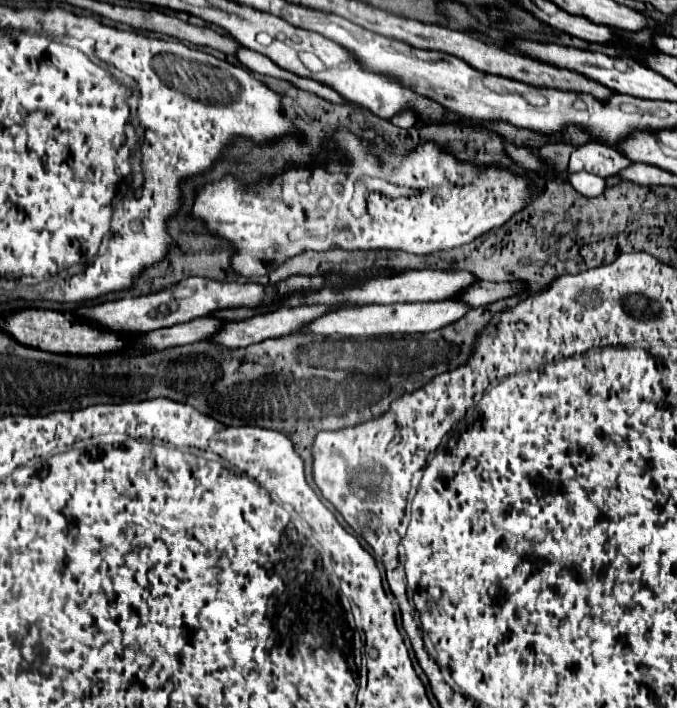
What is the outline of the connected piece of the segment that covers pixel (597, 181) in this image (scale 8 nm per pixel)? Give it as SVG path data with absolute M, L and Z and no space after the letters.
M581 171L581 173L575 173L573 175L573 185L579 193L587 195L587 197L595 197L599 195L601 191L605 191L605 181L597 175L591 175L587 171Z

